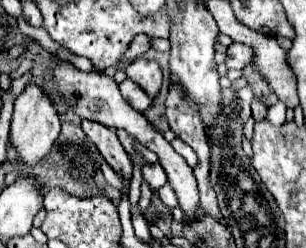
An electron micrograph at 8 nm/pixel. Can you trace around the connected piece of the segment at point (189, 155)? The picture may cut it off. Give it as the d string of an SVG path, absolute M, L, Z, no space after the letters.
M178 137L171 141L170 144L172 145L172 148L174 148L174 150L188 162L190 168L196 168L196 166L198 166L198 156L196 156L196 152L194 152L188 144Z

